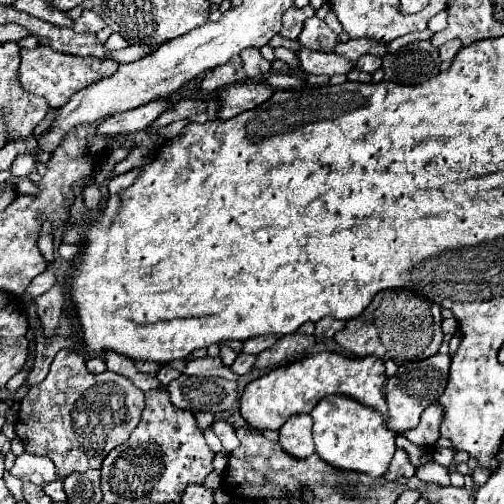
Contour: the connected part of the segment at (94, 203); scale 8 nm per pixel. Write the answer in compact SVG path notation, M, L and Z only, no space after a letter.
M87 186L85 192L83 192L83 198L85 198L85 206L87 208L97 208L99 206L99 200L101 200L99 188L97 186Z

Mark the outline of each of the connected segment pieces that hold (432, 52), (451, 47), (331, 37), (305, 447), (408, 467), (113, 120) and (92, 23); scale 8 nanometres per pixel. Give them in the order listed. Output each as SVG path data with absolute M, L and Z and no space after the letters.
M431 40L411 42L409 46L399 48L395 54L383 56L385 80L413 86L423 84L429 78L439 74L439 52Z
M451 40L445 46L441 46L441 60L453 60L455 54L461 48L461 40Z
M311 16L305 22L303 32L299 34L299 42L305 48L313 48L319 52L333 52L337 46L337 34L317 16Z
M297 414L289 418L279 430L281 448L293 458L307 458L313 454L313 436L311 436L313 420L309 414Z
M397 448L395 450L395 456L393 456L393 462L389 466L389 470L385 472L383 478L387 480L397 480L397 478L411 478L415 476L415 466L409 462L409 456L403 448Z
M155 100L155 102L143 104L141 108L133 108L133 110L121 112L121 114L113 114L113 116L105 118L101 122L101 126L97 126L97 134L115 136L115 134L123 134L123 132L145 130L149 126L149 122L153 122L169 106L171 104L167 100Z
M83 10L83 14L73 24L73 30L75 32L93 32L93 34L97 34L103 26L105 26L105 22L97 12Z

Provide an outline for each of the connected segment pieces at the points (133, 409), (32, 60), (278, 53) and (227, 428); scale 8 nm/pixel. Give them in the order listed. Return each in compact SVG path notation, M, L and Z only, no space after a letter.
M61 350L57 352L53 360L47 378L41 384L31 386L29 394L21 400L21 410L19 410L15 432L25 444L27 452L49 456L57 468L59 478L63 478L71 472L85 472L89 468L101 468L103 458L115 446L119 446L131 436L133 428L139 424L143 408L145 408L143 392L129 378L109 372L109 370L105 370L103 374L91 374L87 372L81 354L73 350Z
M37 46L35 50L21 50L21 66L19 66L19 82L21 86L35 94L41 96L49 102L51 108L59 108L69 98L77 92L83 90L85 86L99 82L101 78L107 78L117 70L119 62L115 60L99 60L99 58L77 58L71 54L61 54L49 46Z
M277 47L274 49L274 55L276 59L287 62L287 64L293 66L293 68L300 67L300 62L297 62L297 56L295 56L295 54L293 54L289 49Z
M215 420L215 422L213 422L213 432L217 434L217 438L221 440L221 444L223 444L223 448L225 448L227 452L231 452L231 450L235 450L235 448L239 446L239 440L237 440L237 436L235 436L235 428L233 428L229 422L225 422L225 420Z

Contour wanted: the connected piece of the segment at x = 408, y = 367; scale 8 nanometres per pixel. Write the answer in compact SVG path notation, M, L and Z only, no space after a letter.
M435 354L431 358L419 362L407 362L399 366L399 370L387 380L385 386L385 398L389 406L389 422L387 422L389 430L401 434L419 424L421 412L443 394L449 376L449 364L451 364L449 354Z

